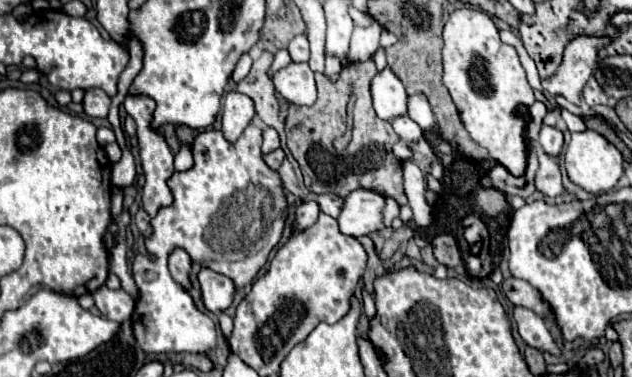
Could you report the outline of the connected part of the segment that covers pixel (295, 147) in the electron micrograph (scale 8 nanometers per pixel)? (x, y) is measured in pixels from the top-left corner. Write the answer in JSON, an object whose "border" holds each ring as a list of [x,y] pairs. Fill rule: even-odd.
{"border":[[[373,59],[365,63],[349,63],[343,67],[339,83],[331,83],[323,73],[315,73],[317,83],[317,101],[311,107],[295,107],[289,105],[289,115],[285,123],[287,147],[291,155],[297,159],[305,187],[311,193],[333,193],[339,197],[347,197],[357,187],[371,189],[383,197],[395,199],[399,205],[405,205],[403,193],[403,165],[397,157],[393,157],[391,147],[399,141],[391,123],[383,123],[373,111],[371,105],[371,79],[377,69]],[[349,93],[355,93],[355,123],[353,123],[353,139],[349,147],[341,153],[333,149],[333,139],[343,135],[345,131],[345,105]]]}

